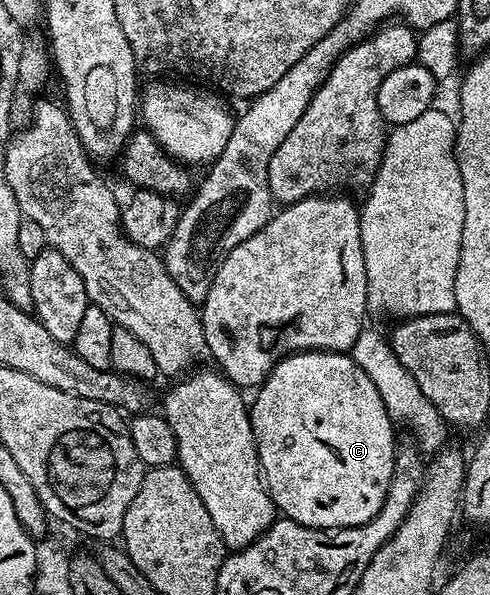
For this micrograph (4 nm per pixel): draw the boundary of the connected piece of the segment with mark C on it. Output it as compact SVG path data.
M305 350L298 354L289 354L271 370L267 380L260 383L255 394L256 399L253 402L251 399L250 402L250 413L256 451L260 457L260 473L264 475L264 484L268 487L268 495L272 497L272 502L283 517L315 530L346 530L353 526L366 524L384 507L384 501L392 483L398 449L396 434L392 431L394 421L387 414L386 404L379 396L373 381L370 380L369 376L366 376L366 372L359 367L359 364L351 356L344 352L333 352L331 350Z

